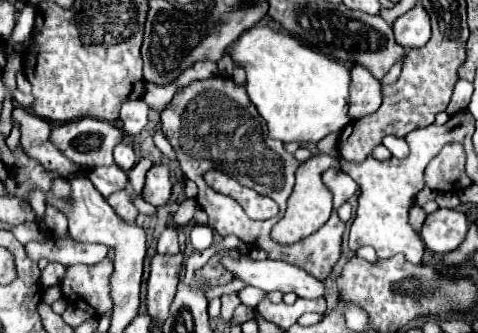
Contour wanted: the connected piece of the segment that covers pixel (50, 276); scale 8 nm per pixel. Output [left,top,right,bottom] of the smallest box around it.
[42,263,64,287]

